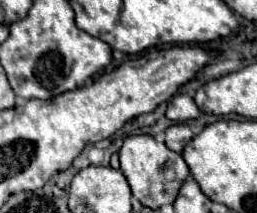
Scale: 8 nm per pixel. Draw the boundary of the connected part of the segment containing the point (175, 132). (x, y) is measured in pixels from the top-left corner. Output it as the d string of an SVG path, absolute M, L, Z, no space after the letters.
M173 125L165 131L165 145L175 151L181 153L183 147L193 139L193 131L187 125Z

